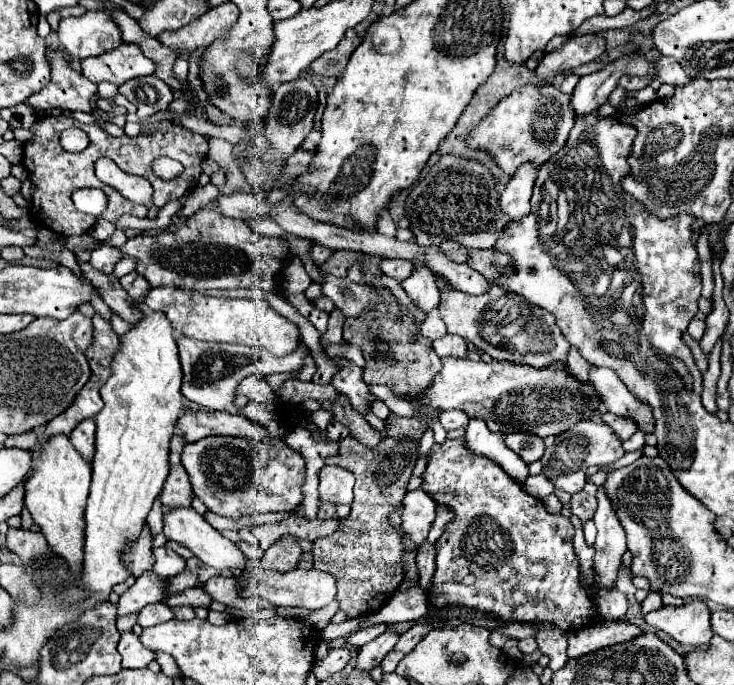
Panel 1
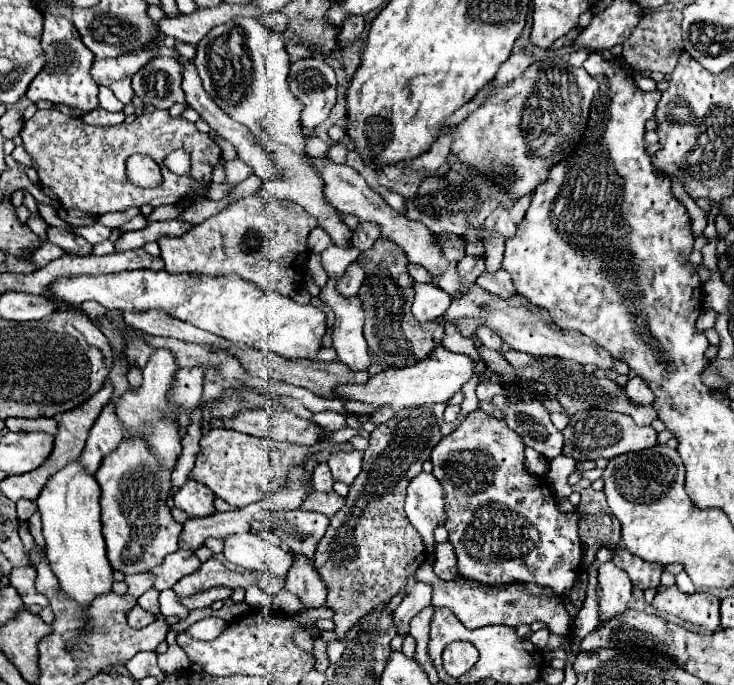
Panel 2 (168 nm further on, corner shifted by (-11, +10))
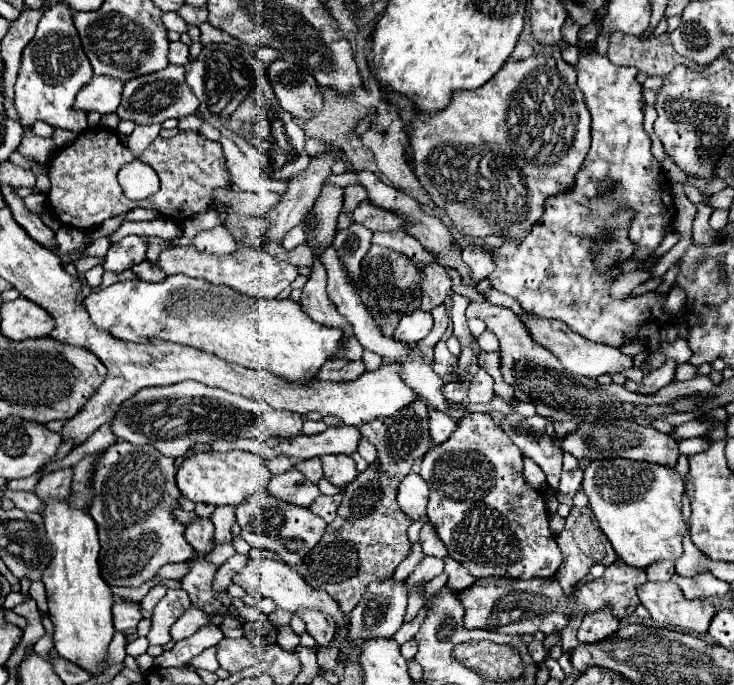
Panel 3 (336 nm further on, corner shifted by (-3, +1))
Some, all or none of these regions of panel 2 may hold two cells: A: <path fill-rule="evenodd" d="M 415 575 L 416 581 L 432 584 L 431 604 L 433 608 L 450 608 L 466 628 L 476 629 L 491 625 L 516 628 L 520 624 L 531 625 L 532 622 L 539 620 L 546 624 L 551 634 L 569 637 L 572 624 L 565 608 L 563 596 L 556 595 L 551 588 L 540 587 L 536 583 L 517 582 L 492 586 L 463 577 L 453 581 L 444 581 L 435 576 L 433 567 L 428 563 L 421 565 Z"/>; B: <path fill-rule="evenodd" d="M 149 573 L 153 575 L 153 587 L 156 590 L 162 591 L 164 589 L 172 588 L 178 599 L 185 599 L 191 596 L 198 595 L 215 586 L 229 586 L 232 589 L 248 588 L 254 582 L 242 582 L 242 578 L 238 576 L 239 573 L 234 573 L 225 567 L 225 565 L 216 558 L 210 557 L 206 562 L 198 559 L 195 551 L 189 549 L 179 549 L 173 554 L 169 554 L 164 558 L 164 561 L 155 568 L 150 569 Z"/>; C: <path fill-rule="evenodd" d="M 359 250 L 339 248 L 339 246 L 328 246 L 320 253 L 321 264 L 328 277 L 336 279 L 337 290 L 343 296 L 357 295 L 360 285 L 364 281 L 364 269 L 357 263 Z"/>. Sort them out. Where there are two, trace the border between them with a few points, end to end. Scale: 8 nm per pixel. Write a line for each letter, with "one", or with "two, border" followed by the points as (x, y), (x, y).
A: one
B: two, border (203, 562), (195, 571), (184, 575), (171, 587)
C: two, border (356, 261), (354, 260), (343, 271), (342, 277), (337, 281)

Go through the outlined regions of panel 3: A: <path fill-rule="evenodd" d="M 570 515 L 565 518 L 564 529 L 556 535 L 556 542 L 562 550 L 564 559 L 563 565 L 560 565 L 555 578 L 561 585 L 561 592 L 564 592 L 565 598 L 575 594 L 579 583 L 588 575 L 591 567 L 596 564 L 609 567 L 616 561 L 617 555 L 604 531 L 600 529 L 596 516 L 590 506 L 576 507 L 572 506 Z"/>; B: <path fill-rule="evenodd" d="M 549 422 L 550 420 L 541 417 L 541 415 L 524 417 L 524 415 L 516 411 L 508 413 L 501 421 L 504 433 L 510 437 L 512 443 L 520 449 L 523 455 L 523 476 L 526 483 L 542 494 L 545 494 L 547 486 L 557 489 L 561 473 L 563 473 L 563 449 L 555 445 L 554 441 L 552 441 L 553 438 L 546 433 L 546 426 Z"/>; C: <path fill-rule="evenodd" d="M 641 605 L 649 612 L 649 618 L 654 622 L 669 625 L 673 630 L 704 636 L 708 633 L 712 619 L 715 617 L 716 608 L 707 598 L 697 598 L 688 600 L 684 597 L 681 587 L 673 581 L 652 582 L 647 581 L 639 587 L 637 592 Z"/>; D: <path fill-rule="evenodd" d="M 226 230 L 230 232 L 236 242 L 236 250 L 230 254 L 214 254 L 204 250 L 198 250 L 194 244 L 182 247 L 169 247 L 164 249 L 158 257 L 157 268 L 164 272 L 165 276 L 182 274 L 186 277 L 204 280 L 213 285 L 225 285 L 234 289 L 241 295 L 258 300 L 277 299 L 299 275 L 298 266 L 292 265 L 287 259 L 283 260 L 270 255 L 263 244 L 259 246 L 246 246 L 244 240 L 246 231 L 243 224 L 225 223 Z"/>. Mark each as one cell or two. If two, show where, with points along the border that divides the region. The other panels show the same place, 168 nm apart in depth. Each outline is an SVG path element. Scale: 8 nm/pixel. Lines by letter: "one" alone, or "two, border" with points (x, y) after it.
A: one
B: two, border (523, 458), (526, 457), (532, 460), (541, 469), (546, 478), (547, 485)
C: one
D: one

